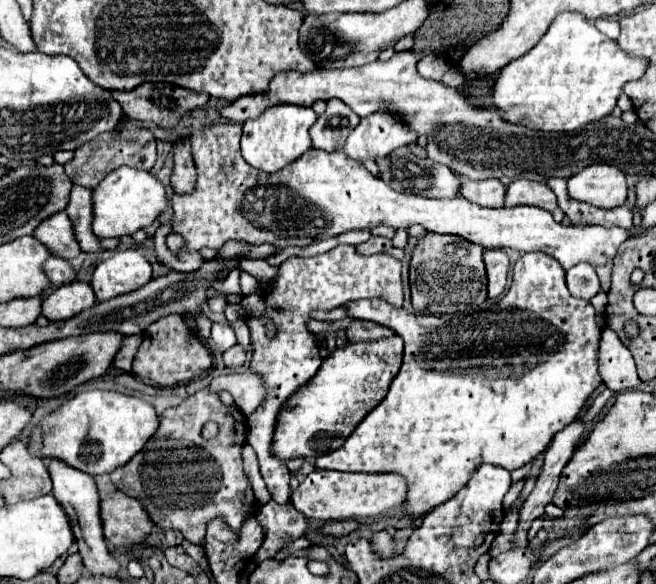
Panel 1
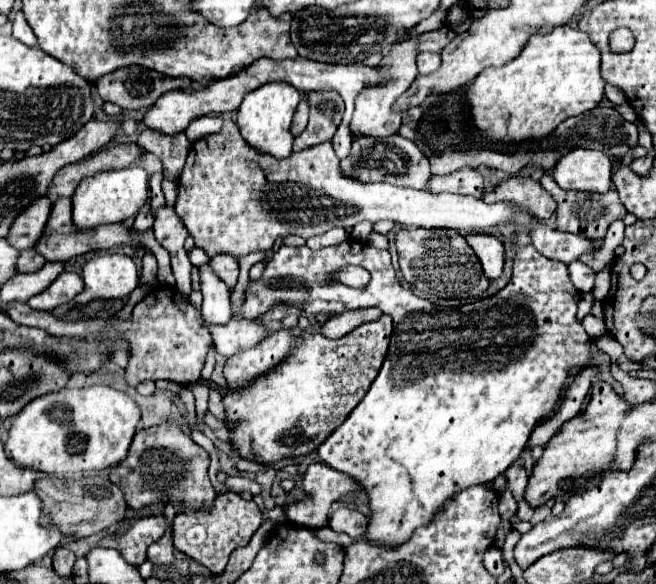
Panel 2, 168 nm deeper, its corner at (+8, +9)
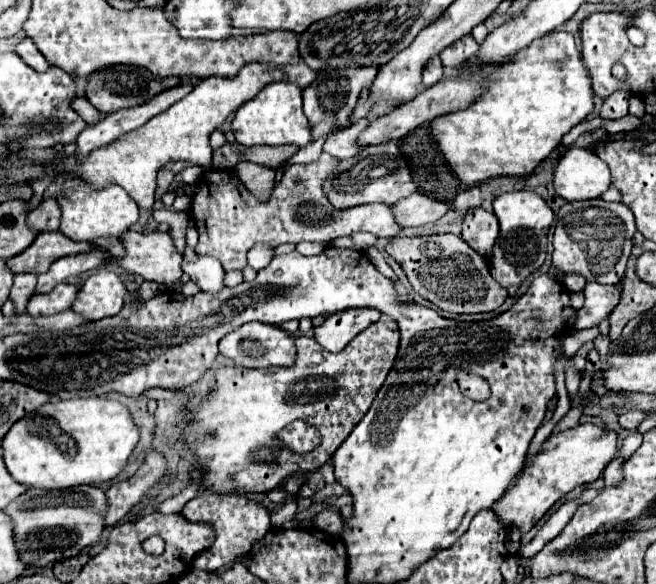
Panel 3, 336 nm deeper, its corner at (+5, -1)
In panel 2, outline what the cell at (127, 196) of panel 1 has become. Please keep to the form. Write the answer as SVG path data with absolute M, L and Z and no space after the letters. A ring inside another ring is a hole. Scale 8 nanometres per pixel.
M140 166L98 172L84 178L72 196L72 222L78 228L96 228L102 224L126 222L138 214L148 198L148 174Z

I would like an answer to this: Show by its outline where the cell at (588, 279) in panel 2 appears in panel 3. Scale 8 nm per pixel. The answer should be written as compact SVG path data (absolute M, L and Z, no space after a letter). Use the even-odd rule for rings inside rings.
M589 282L583 288L585 304L575 316L575 330L597 326L605 316L611 314L611 310L619 302L619 292L615 286L605 286L599 282Z

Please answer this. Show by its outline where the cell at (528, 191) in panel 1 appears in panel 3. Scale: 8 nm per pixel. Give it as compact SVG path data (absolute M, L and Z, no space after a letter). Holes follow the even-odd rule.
M531 190L499 194L493 200L493 212L501 224L501 232L493 248L493 260L489 262L489 270L491 276L509 292L509 296L515 296L519 284L543 264L547 254L547 234L555 216L547 202Z

